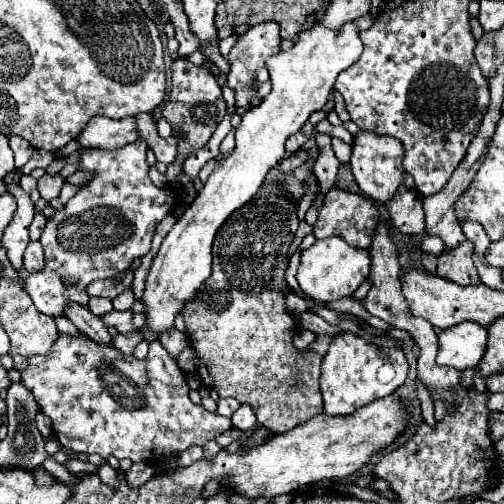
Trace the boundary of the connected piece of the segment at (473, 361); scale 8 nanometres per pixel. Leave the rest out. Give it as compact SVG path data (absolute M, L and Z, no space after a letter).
M463 321L439 335L437 363L455 369L475 369L487 351L487 329L475 321Z

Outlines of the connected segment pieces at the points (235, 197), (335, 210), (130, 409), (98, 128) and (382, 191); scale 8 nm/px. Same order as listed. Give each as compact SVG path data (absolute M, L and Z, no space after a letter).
M347 23L341 29L313 25L299 33L297 43L289 51L281 51L267 61L273 83L271 93L261 99L255 109L245 111L235 133L235 149L213 169L195 201L171 227L151 263L141 301L145 303L147 327L155 337L161 337L175 327L175 317L211 275L211 247L219 227L233 211L255 197L267 171L285 157L285 141L305 125L313 111L323 109L337 75L355 63L361 51L363 43L359 39L359 29L353 23Z
M335 187L325 195L325 203L323 203L323 209L319 211L317 223L313 225L313 233L317 235L317 239L341 235L347 243L365 249L373 241L377 223L379 223L379 211L373 205L373 201L369 201L367 197L363 197L359 193L349 193L349 191L343 191L343 189Z
M59 335L49 355L29 357L27 369L21 371L21 383L35 395L41 413L51 419L53 435L65 449L85 455L97 453L103 459L115 455L119 459L157 463L163 453L171 455L185 451L189 445L203 445L233 427L229 417L209 413L189 399L191 389L177 361L169 357L159 341L151 341L149 355L139 361L133 355L119 353L111 345L99 345L87 335Z
M93 117L83 133L77 137L81 147L101 147L101 149L117 149L121 145L137 141L135 119L109 119L109 117Z
M367 131L355 135L353 155L351 155L351 169L359 189L377 203L389 203L397 193L397 187L403 183L403 145L393 137L379 137Z

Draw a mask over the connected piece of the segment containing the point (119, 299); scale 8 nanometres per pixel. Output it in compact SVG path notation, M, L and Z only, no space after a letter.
M129 287L129 289L125 289L121 295L117 295L117 297L113 299L113 307L115 307L117 311L125 311L125 309L131 309L133 301L135 301L135 295L133 295L133 289Z

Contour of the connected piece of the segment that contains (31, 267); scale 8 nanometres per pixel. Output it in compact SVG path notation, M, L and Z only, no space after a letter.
M31 241L25 249L25 257L23 257L23 265L29 273L35 273L43 267L43 247L37 241Z

